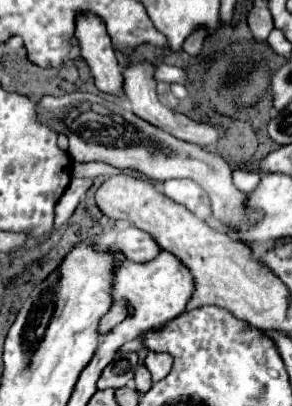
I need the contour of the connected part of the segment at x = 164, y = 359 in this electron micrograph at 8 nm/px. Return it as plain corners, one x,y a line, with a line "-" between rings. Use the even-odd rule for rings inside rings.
147,353
145,357
145,367
151,371
153,381
161,381
169,371
171,371
173,359
167,353

